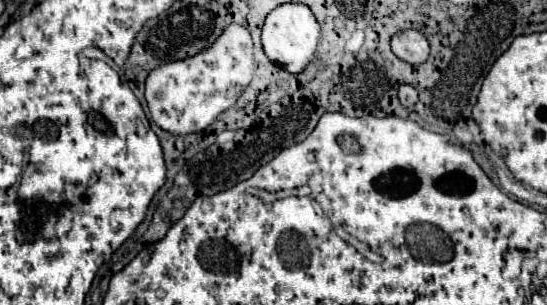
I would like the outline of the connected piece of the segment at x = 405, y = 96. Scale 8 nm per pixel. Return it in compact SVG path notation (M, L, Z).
M402 85L398 91L398 99L404 107L412 107L418 101L418 91L412 85Z

